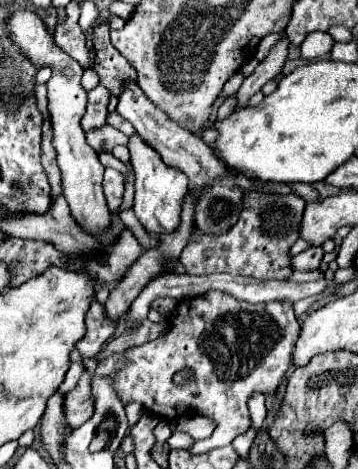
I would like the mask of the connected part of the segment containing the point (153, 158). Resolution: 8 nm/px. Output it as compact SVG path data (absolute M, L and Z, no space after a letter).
M132 135L128 149L130 149L130 163L136 175L136 181L134 181L136 195L134 195L132 209L138 221L150 235L166 235L176 231L176 227L180 225L182 203L188 193L188 177L184 177L184 173L180 173L178 169L164 165L160 155L154 149L148 149L148 145L138 135Z

